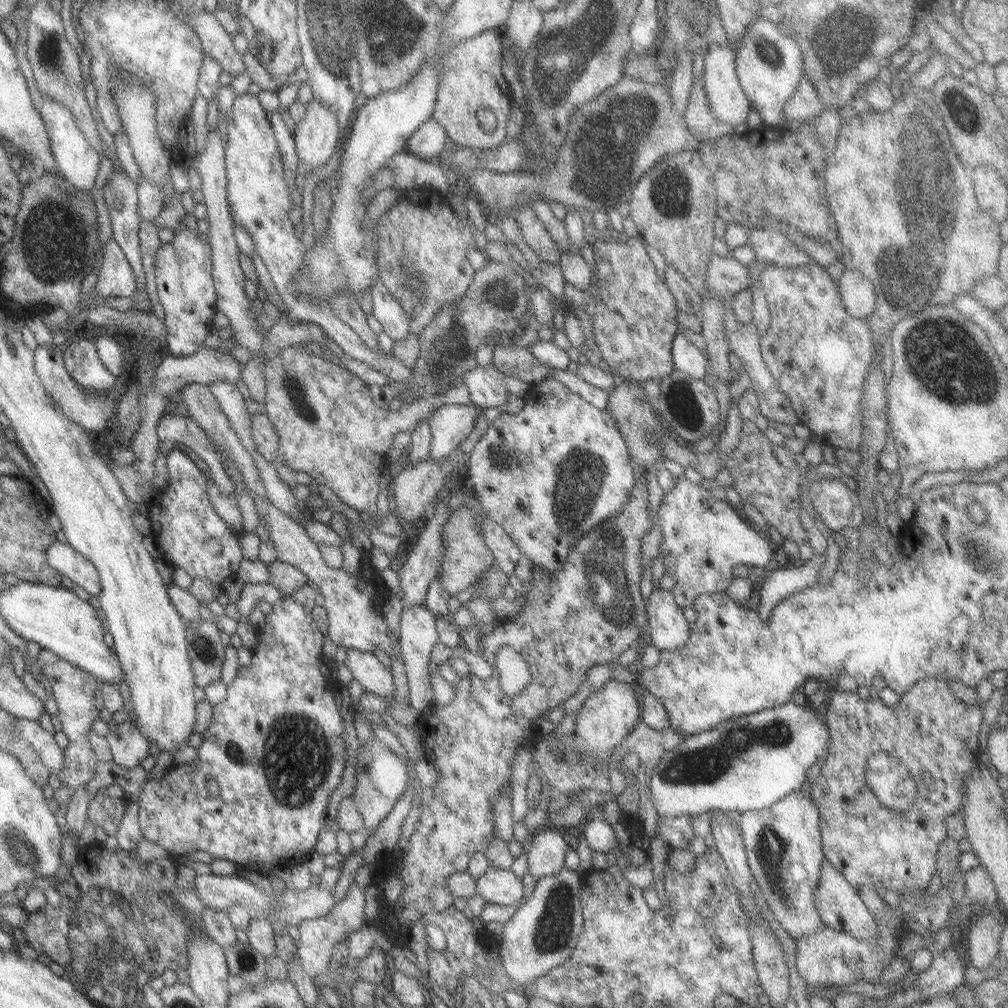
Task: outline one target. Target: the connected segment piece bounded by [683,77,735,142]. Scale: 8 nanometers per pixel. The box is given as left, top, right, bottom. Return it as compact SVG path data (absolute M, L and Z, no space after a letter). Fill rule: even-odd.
M693 77L690 100L683 114L688 130L699 142L714 141L718 135L735 132L728 124L718 122L710 112L706 93L700 80Z

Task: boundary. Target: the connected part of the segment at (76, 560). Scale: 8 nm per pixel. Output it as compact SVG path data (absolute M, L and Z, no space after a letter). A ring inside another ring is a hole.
M59 539L47 550L49 565L62 576L70 578L74 584L82 586L91 596L98 596L101 591L99 572L85 556L73 549L66 541Z

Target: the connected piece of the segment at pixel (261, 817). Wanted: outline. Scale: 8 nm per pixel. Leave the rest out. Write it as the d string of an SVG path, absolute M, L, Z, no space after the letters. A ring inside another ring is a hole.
M304 585L300 590L289 595L284 595L266 615L266 627L258 629L258 642L254 651L254 660L250 667L254 667L251 674L248 668L240 668L232 683L227 684L227 697L220 704L213 705L212 722L204 733L201 746L198 747L198 760L191 764L175 764L174 769L162 777L160 781L146 781L139 796L139 828L143 839L164 848L172 857L196 851L207 852L212 859L228 860L234 864L255 866L258 870L268 872L278 867L294 866L297 863L304 864L305 860L315 851L320 830L325 827L325 817L329 804L328 796L340 786L342 773L346 761L350 760L350 753L345 750L343 736L343 723L334 692L329 691L328 677L322 672L322 645L323 634L313 620L312 610L316 606L314 598L316 591L309 585ZM215 780L220 785L220 795L210 795L206 789L206 782Z

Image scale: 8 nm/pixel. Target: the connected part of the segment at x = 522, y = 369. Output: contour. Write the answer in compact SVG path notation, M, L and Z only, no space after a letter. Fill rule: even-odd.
M496 343L493 345L494 358L492 365L505 376L512 377L525 383L533 383L549 378L554 374L554 369L540 365L529 348L521 346L519 343L505 346Z

